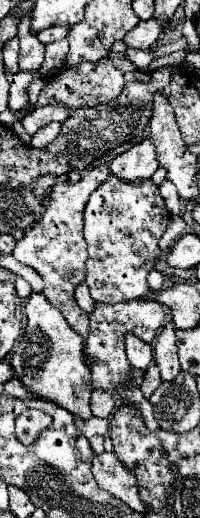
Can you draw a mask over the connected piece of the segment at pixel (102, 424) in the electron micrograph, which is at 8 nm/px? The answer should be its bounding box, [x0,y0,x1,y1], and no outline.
[75,417,109,439]

